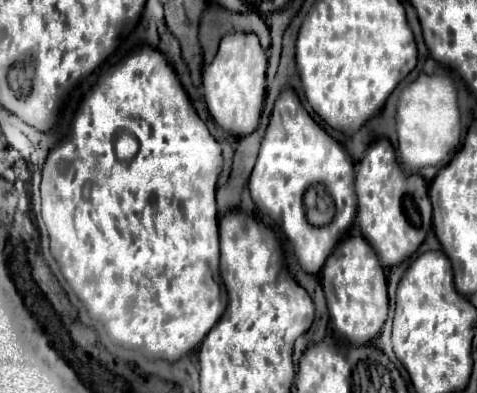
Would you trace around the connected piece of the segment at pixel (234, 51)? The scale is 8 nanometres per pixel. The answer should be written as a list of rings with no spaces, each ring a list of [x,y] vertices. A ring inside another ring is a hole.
[[[235,32],[221,40],[215,60],[203,70],[204,100],[215,122],[237,138],[251,134],[259,126],[265,100],[267,56],[255,34]]]

